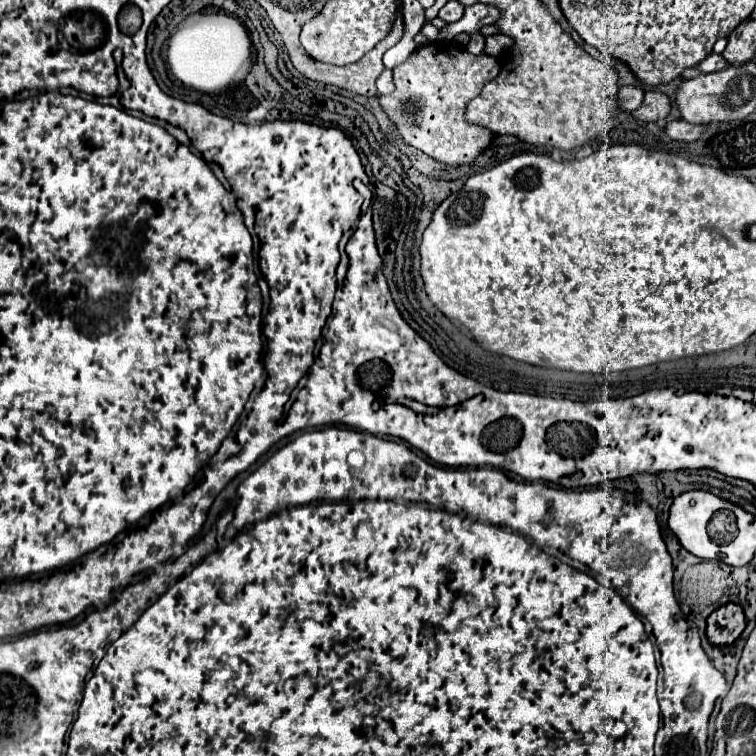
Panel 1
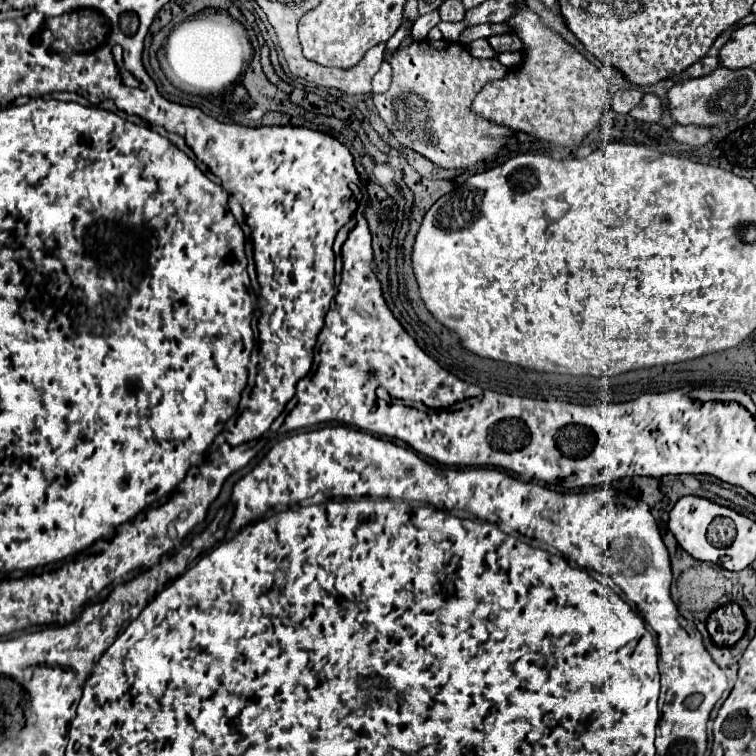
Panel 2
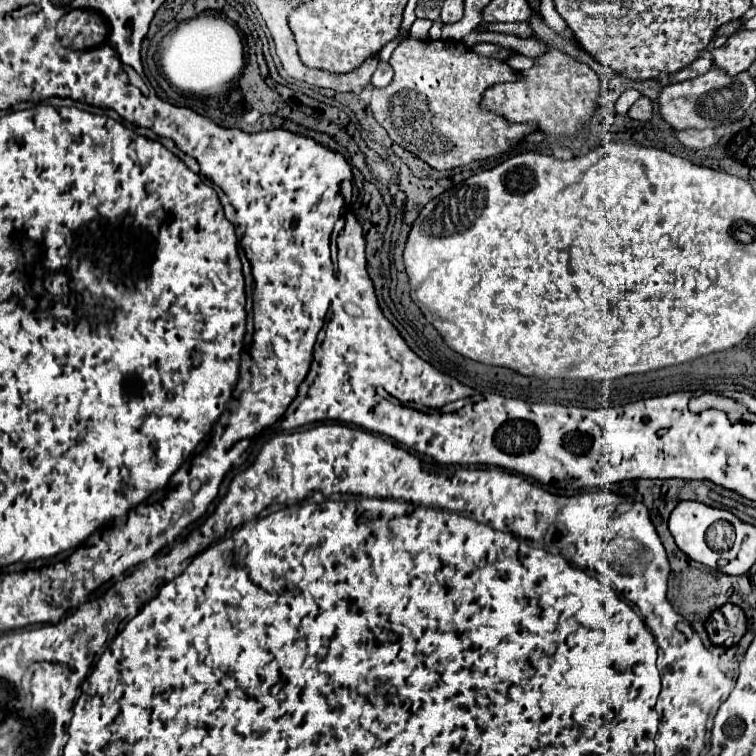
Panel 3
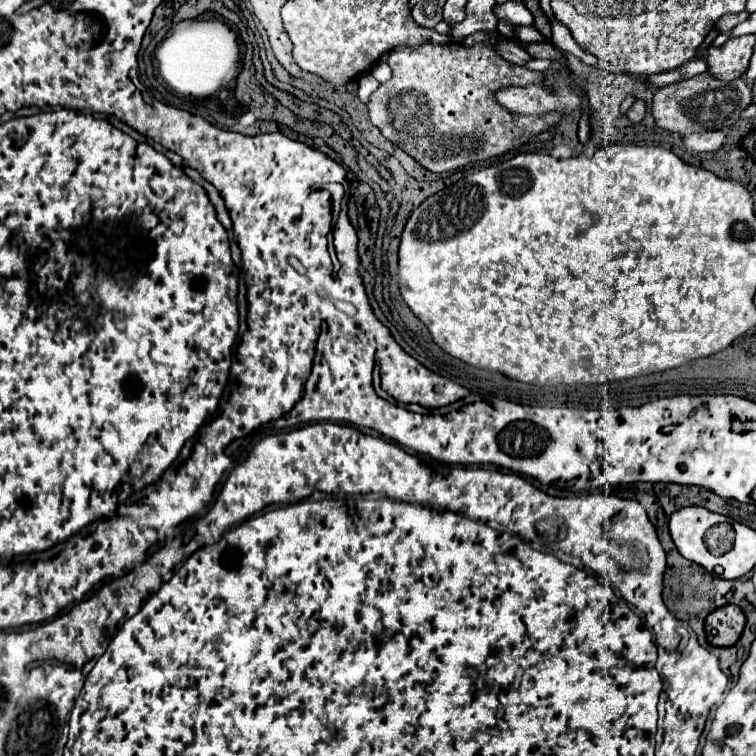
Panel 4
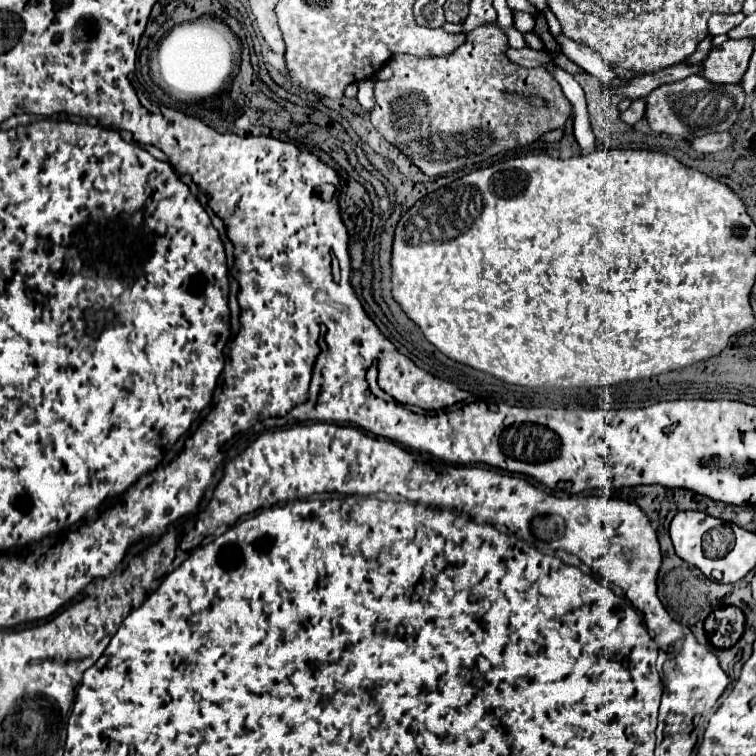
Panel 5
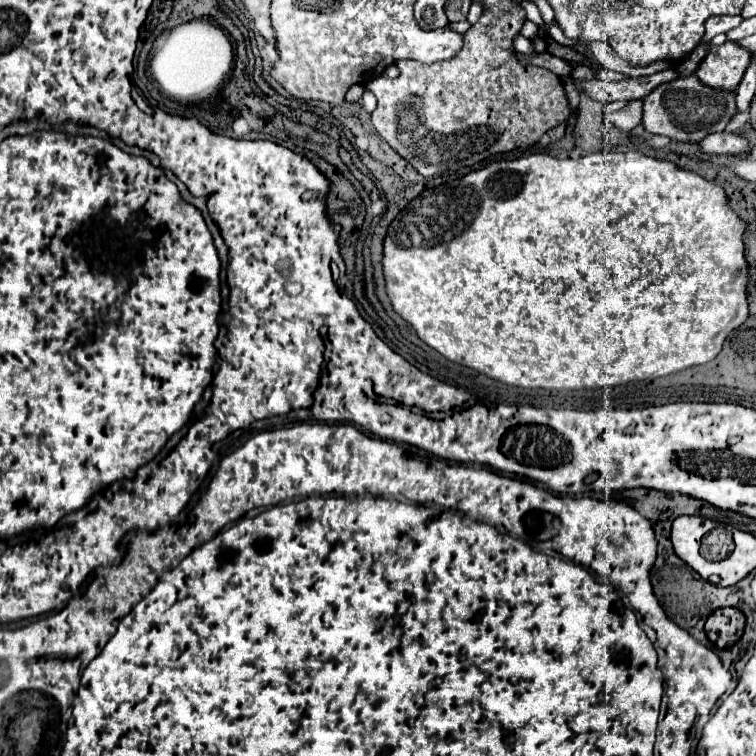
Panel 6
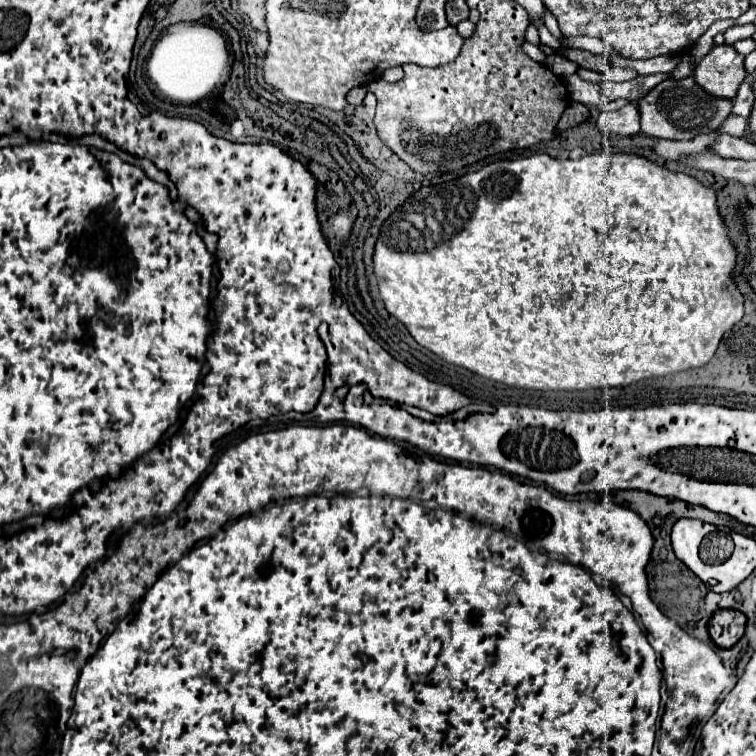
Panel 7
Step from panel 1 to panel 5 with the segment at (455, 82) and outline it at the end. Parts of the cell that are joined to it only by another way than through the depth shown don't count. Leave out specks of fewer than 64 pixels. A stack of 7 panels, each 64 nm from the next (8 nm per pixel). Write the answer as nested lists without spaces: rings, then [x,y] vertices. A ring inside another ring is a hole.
[[[482,24],[466,34],[466,42],[452,56],[430,60],[420,60],[416,56],[404,54],[394,56],[388,62],[394,76],[390,80],[374,82],[376,106],[370,112],[374,128],[426,176],[438,176],[462,166],[478,164],[500,152],[532,144],[544,132],[562,128],[572,110],[566,96],[562,94],[560,84],[546,68],[524,68],[510,62],[506,56],[508,48],[508,36],[498,24]],[[510,94],[542,98],[546,100],[546,104],[536,108],[530,106],[526,98],[508,98]]]

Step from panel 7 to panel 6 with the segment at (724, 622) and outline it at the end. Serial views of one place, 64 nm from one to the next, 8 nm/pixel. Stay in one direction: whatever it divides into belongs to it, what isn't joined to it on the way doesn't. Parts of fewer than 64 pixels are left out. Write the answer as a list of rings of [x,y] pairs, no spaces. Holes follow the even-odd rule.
[[[720,608],[710,614],[706,620],[706,634],[708,640],[716,648],[730,648],[734,646],[742,632],[744,632],[744,614],[738,608]]]

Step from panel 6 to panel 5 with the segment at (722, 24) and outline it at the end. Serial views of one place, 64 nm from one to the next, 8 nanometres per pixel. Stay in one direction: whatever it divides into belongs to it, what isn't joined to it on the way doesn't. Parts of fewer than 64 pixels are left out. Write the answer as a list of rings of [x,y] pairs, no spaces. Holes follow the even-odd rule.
[[[712,14],[708,20],[708,34],[716,36],[716,34],[726,34],[728,30],[732,30],[734,26],[738,26],[738,14]]]

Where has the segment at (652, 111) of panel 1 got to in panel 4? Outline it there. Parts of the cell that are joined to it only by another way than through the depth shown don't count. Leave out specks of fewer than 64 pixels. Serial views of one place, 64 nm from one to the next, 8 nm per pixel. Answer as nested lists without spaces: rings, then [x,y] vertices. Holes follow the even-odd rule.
[[[636,100],[636,102],[630,106],[630,110],[626,112],[626,116],[628,116],[630,122],[642,122],[644,114],[646,114],[646,102],[644,102],[644,100]]]

